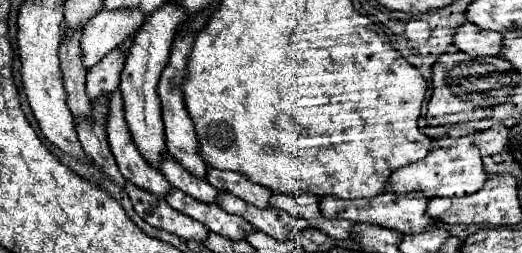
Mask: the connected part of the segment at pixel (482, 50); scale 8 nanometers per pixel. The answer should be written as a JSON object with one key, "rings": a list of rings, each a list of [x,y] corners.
{"rings":[[[470,22],[460,26],[454,36],[454,44],[470,56],[498,56],[502,40],[504,34],[482,30]]]}

